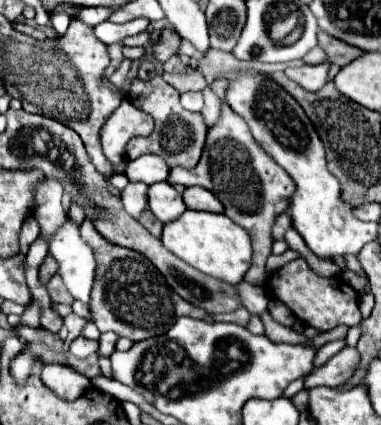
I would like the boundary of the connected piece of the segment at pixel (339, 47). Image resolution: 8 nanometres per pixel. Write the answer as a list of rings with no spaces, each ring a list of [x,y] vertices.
[[[319,31],[319,47],[325,51],[327,55],[327,63],[333,63],[333,65],[347,65],[351,63],[353,59],[357,59],[359,55],[363,55],[363,51],[355,49],[355,47],[347,47],[345,43],[339,43],[339,39],[331,39],[331,35]]]

